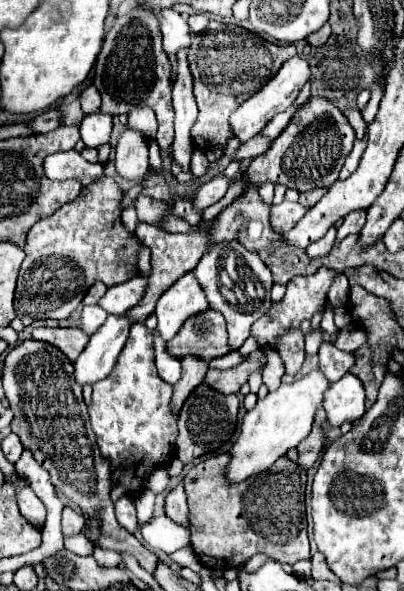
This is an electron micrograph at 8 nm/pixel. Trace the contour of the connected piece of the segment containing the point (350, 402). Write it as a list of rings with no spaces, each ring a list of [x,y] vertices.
[[[345,374],[325,392],[325,412],[331,426],[355,422],[365,414],[365,388],[353,374]]]

